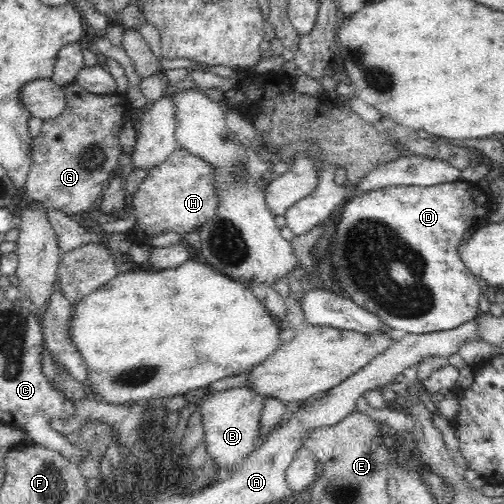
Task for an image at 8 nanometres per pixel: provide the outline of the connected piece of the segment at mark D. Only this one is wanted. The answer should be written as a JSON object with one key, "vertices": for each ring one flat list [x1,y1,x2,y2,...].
{"vertices":[[462,180,428,187,388,186,386,189,370,191,364,195,352,197,344,203,342,214,338,215,336,228,334,228,332,236,330,236,332,242,328,246,328,256,326,256,328,264,332,266,330,280,360,308,375,314,384,324,387,324,389,328,394,328,394,330,404,330,404,332,410,334,428,334,452,330,459,327,460,324,468,322,468,320,476,319,479,316,478,295,480,294,480,287,478,287,478,277,472,274,462,263,458,247,466,232,472,231,476,226,485,222,486,216,491,212,492,198,491,194,482,192,478,184]]}

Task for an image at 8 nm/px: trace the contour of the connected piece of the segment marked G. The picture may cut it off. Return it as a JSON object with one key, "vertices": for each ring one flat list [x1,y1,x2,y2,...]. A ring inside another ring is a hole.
{"vertices":[[75,82,65,85,63,89,66,101,64,112,52,120,43,121,40,134,32,140,32,164,25,185,25,195,34,201,42,202,49,210,58,209,70,215,88,212,104,193,109,176,117,171,116,164,120,162,122,153,120,130,132,108,130,99,123,93,98,95,88,92]]}

